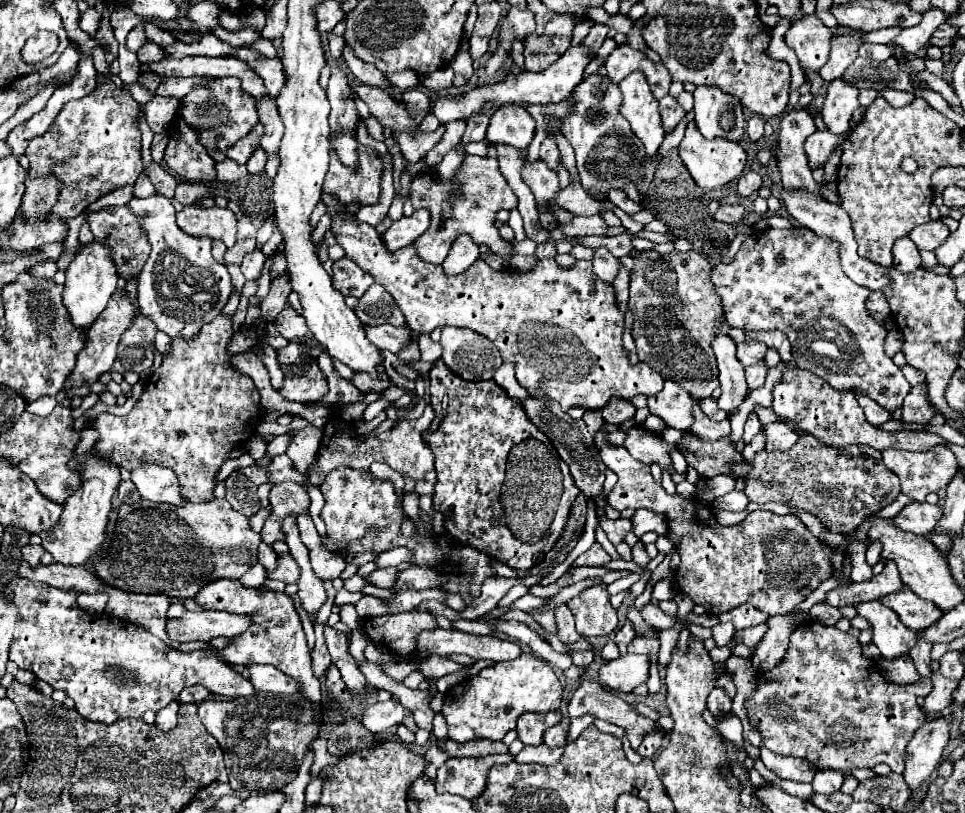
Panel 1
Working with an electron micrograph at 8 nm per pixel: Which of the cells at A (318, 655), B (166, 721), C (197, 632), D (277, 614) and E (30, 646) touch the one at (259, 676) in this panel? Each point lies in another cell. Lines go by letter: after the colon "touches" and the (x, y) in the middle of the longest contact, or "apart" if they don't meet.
A: apart
B: apart
C: apart
D: touches (279, 670)
E: touches (252, 684)

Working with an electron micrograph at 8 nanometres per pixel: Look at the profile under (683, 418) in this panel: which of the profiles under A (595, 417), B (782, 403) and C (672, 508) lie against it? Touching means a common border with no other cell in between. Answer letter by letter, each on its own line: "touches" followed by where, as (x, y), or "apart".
A: apart
B: apart
C: apart

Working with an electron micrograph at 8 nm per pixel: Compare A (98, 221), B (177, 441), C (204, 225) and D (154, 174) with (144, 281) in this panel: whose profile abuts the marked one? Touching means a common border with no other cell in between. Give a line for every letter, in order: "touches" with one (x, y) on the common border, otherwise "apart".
A: touches (145, 237)
B: touches (198, 332)
C: touches (187, 233)
D: touches (163, 196)

